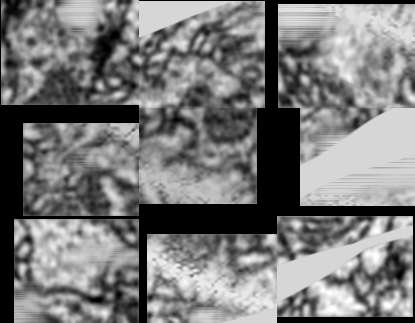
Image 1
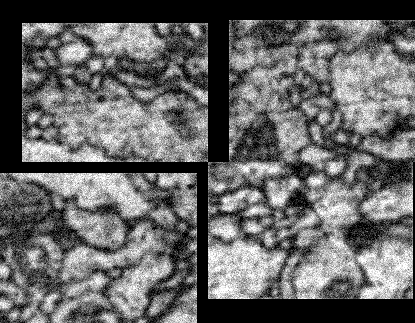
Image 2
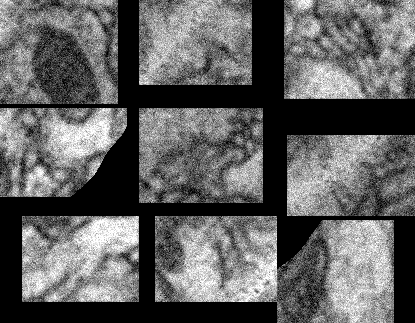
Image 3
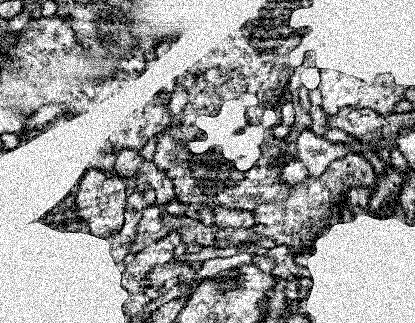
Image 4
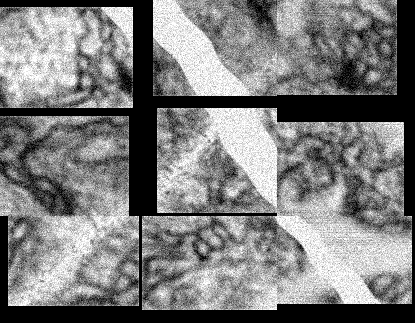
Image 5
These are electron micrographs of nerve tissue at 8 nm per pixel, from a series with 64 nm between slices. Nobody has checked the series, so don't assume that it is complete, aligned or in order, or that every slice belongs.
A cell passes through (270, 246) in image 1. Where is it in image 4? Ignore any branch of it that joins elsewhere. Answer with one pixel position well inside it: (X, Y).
(316, 155)

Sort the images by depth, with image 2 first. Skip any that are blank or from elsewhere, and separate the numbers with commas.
2, 3, 4, 1, 5

